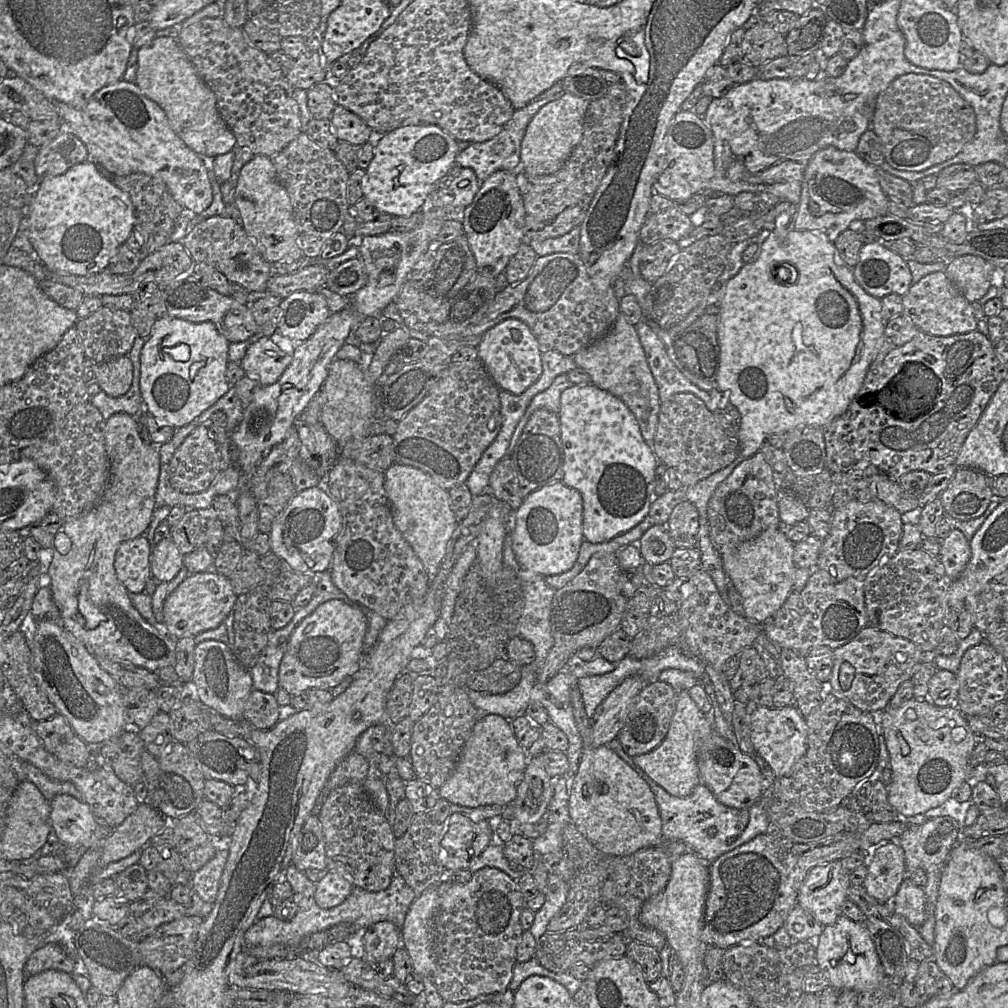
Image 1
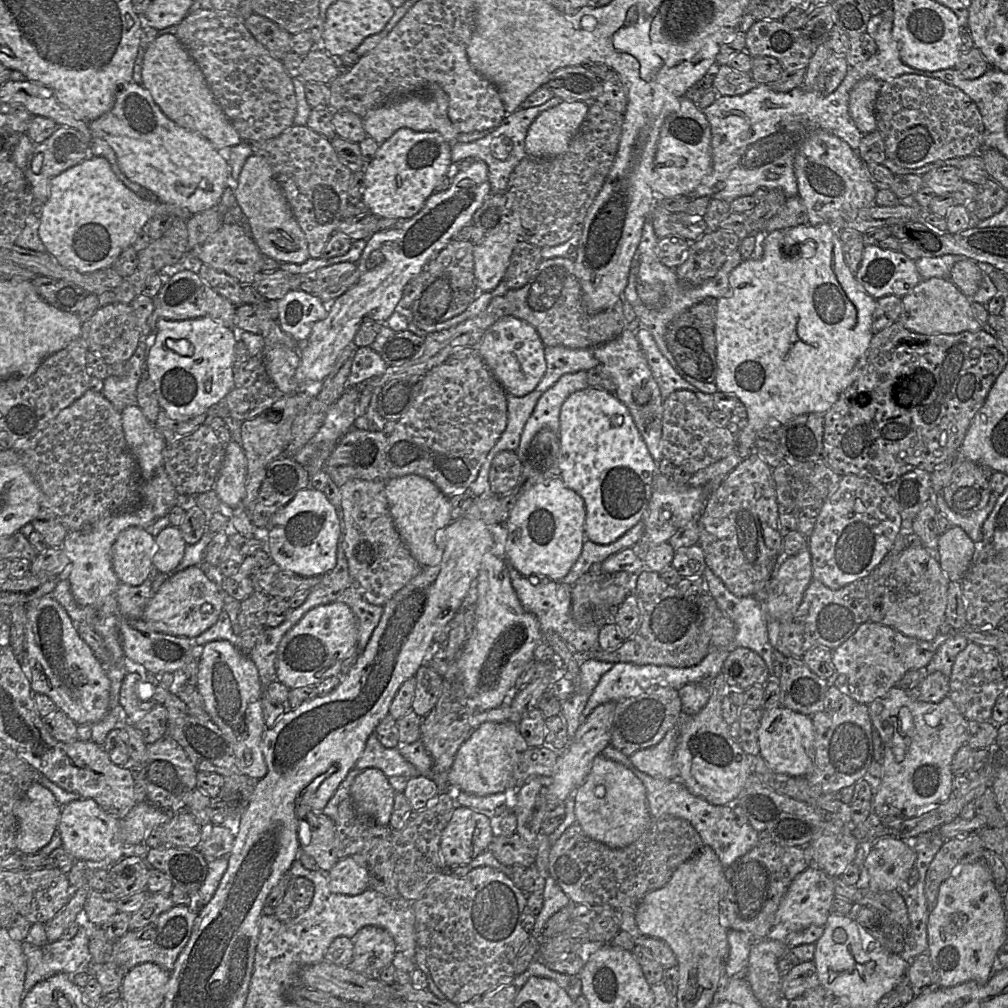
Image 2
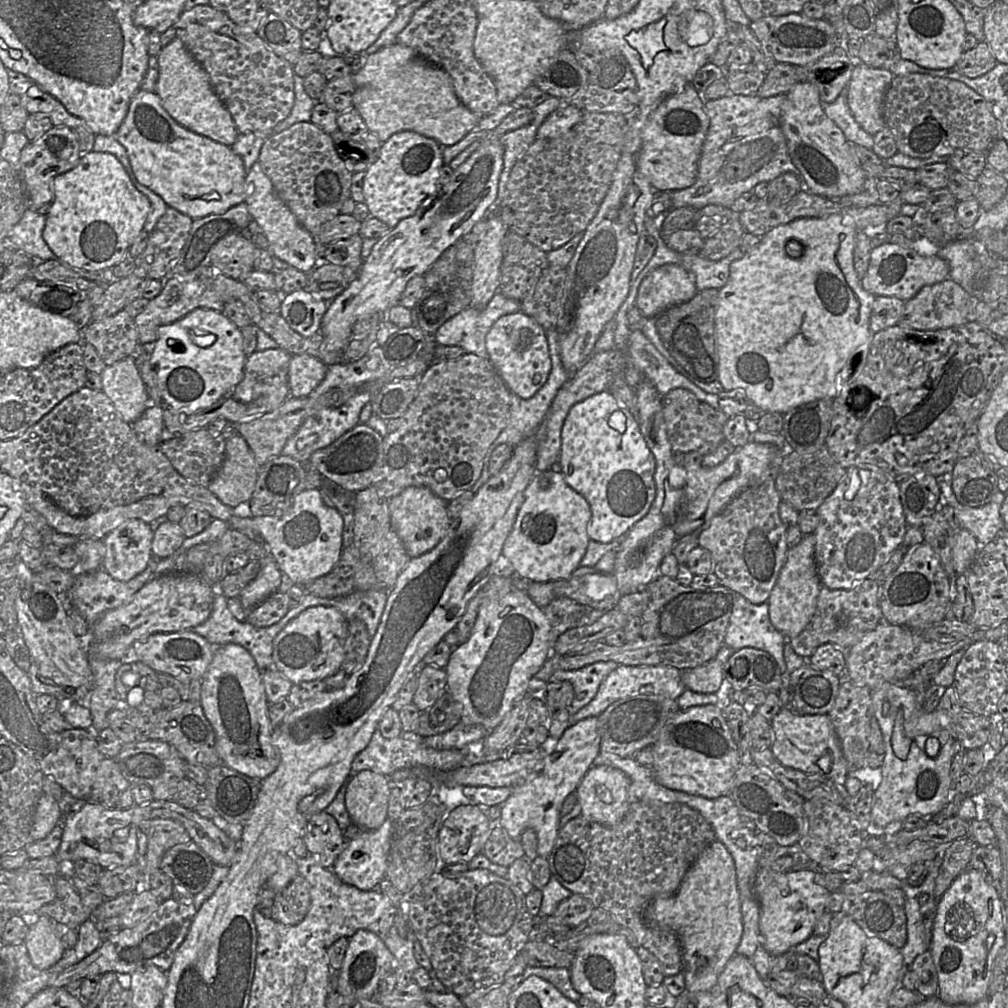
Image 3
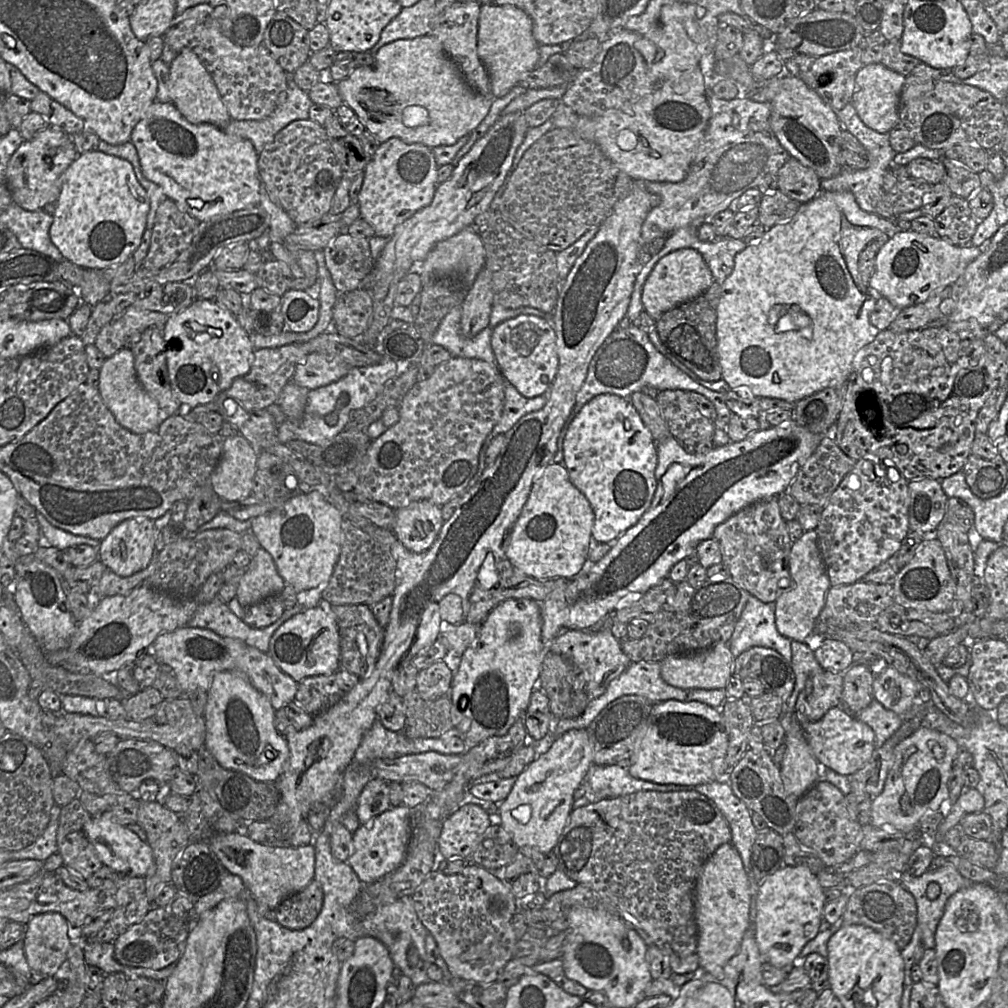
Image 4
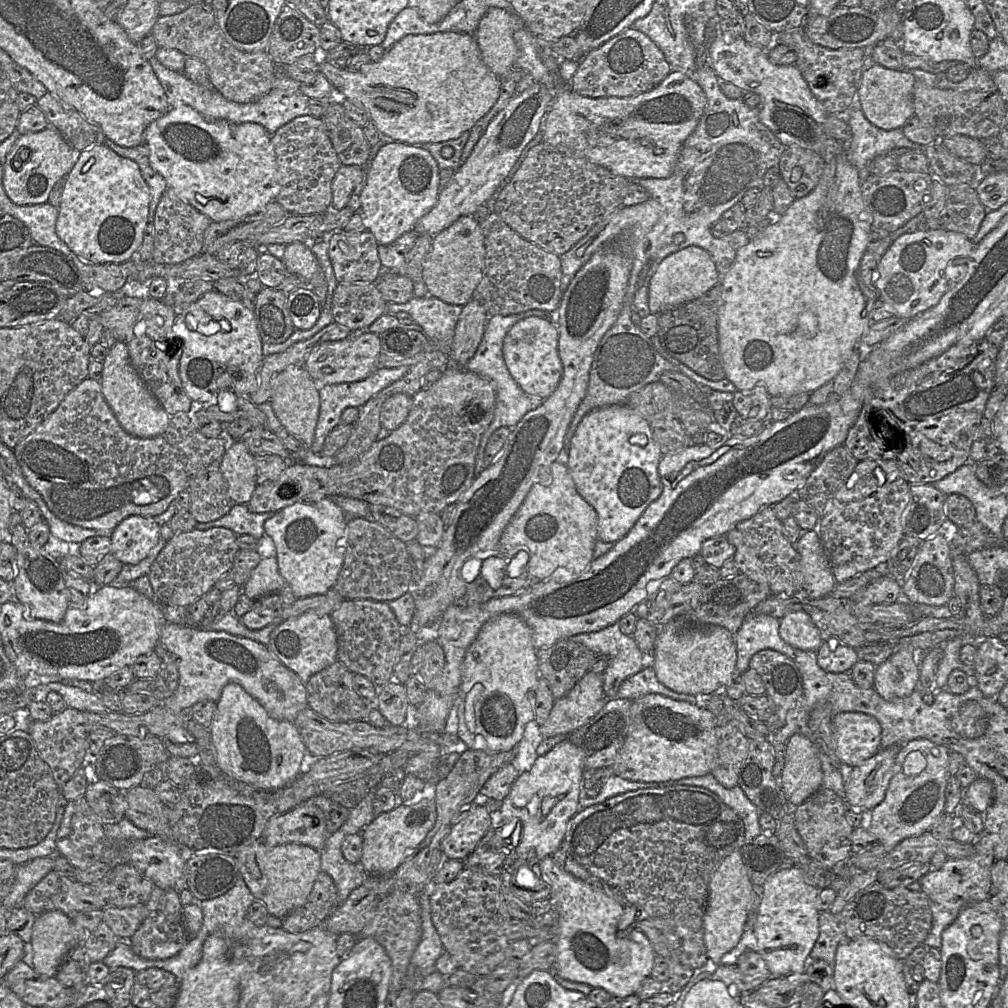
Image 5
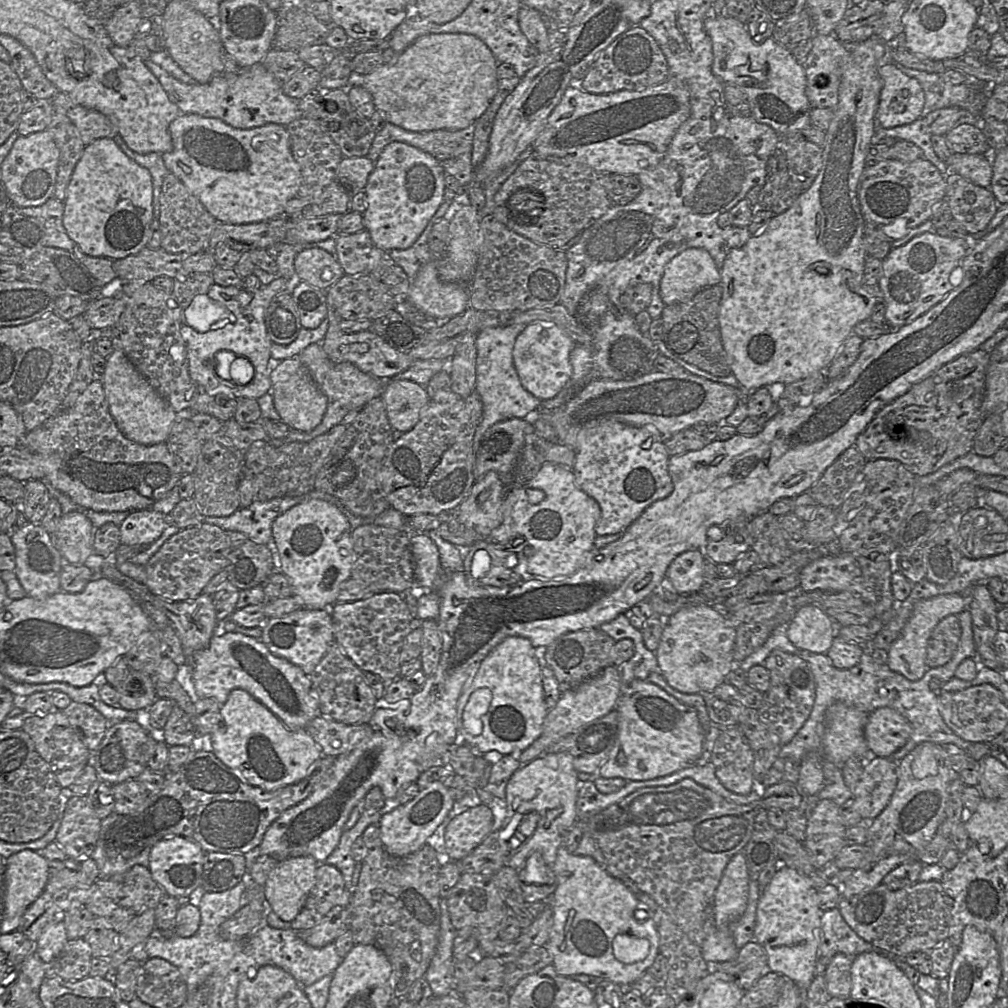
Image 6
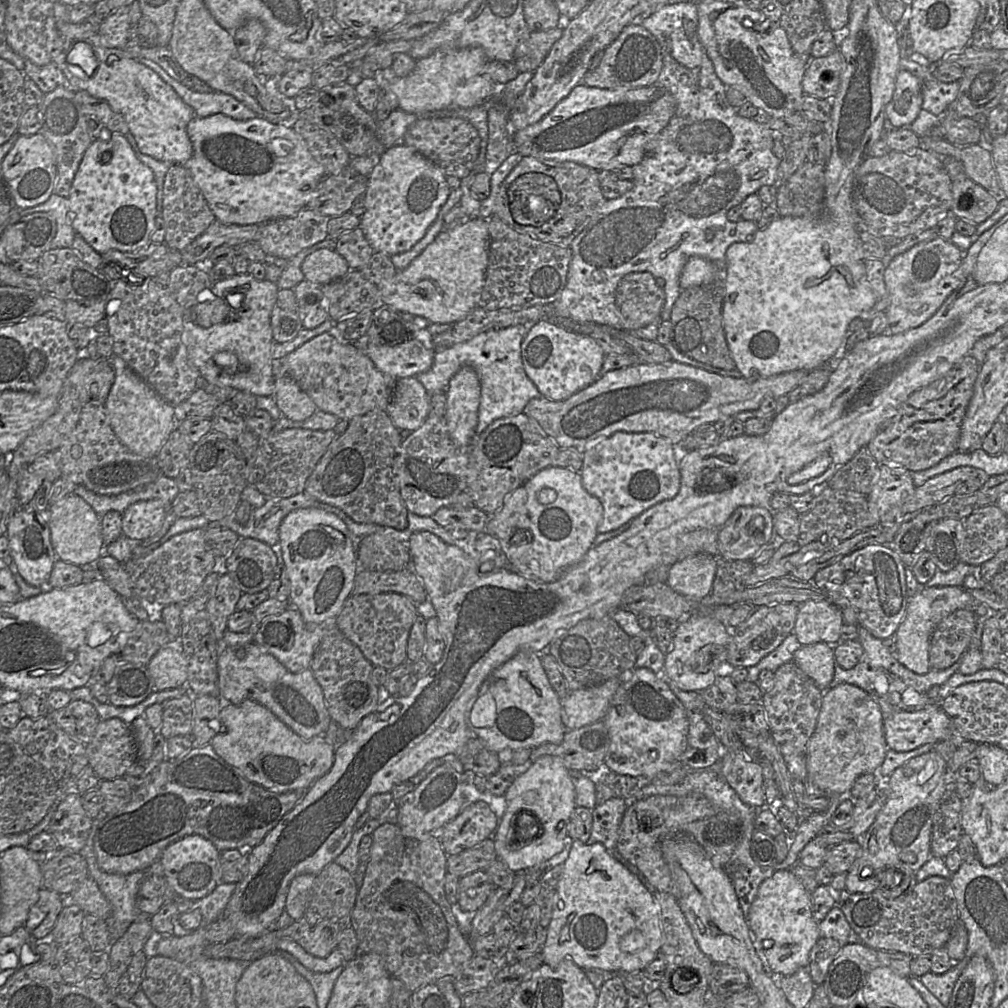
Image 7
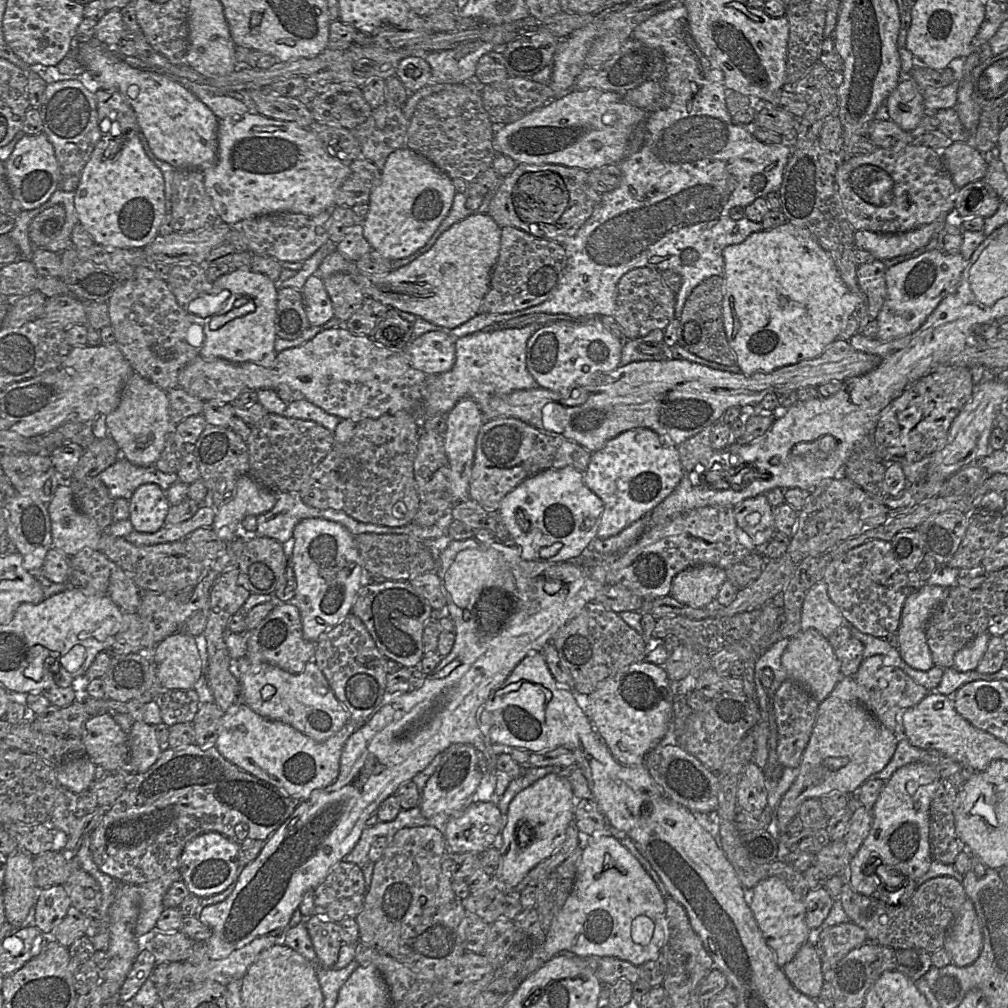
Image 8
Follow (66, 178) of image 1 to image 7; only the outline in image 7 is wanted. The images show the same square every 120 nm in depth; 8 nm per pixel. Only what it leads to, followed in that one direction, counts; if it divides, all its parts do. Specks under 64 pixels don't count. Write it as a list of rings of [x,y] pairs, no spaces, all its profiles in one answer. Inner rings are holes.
[[[113,132],[108,141],[96,139],[91,143],[76,172],[68,200],[73,213],[73,229],[99,254],[109,250],[137,251],[150,243],[157,216],[157,185],[154,173],[137,158],[130,143],[120,132]],[[105,151],[111,152],[112,157],[109,162],[102,163],[101,155]]]

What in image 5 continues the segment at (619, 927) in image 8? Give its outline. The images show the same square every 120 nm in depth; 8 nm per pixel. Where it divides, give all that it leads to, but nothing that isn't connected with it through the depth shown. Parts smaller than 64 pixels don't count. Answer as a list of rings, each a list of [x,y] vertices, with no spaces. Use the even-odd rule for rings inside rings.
[[[552,855],[546,856],[538,864],[542,879],[551,887],[551,906],[559,914],[554,940],[557,951],[553,968],[556,973],[569,981],[585,983],[593,988],[602,988],[621,1000],[636,994],[642,981],[651,976],[656,956],[647,936],[639,929],[634,928],[627,937],[618,937],[618,923],[624,911],[621,903],[608,896],[603,889],[567,872],[555,862]]]

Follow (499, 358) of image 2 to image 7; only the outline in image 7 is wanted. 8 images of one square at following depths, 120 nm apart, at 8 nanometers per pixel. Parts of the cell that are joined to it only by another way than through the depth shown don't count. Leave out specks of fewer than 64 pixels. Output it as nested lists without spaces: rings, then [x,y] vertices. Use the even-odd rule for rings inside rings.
[[[548,320],[529,326],[521,345],[523,367],[541,396],[565,400],[595,382],[602,374],[605,353],[590,336],[572,332]]]

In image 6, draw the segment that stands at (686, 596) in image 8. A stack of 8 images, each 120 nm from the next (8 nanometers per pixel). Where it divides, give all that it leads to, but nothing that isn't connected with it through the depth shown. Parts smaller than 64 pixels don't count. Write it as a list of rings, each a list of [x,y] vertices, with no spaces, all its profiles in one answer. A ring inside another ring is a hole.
[[[704,550],[678,555],[669,565],[665,578],[677,593],[697,593],[705,583]]]

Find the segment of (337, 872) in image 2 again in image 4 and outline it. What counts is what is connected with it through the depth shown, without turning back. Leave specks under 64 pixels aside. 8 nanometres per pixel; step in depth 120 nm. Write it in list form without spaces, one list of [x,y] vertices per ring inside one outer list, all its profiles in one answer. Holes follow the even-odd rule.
[[[404,805],[390,807],[370,822],[362,824],[352,836],[353,852],[347,863],[364,885],[372,884],[396,870],[406,858],[411,839],[411,809]]]

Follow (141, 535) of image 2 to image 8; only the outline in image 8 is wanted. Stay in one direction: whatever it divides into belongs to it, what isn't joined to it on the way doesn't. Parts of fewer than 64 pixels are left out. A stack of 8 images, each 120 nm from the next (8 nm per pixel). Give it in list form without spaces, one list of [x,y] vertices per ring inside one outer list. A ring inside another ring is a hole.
[[[157,484],[140,485],[129,499],[129,516],[133,530],[155,533],[165,523],[170,503]]]

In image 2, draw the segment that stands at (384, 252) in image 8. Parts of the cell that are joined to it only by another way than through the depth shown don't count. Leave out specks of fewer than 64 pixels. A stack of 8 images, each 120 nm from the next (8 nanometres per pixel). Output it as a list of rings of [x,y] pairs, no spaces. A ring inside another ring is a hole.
[[[400,128],[379,145],[373,160],[365,166],[362,200],[379,218],[407,220],[417,214],[442,177],[447,176],[451,146],[435,131],[417,132]]]

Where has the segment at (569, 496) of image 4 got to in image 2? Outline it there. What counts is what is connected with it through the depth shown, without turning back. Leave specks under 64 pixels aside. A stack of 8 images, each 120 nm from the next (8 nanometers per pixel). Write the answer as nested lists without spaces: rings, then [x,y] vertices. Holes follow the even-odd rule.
[[[551,477],[533,485],[516,501],[506,521],[507,561],[525,577],[546,576],[554,581],[562,581],[581,554],[585,541],[585,517],[584,500],[574,490],[568,488],[561,477]]]

